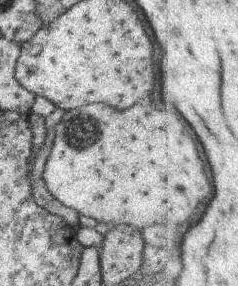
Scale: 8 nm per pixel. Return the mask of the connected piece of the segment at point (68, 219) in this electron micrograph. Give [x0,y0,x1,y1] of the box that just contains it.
[30,128,81,231]

